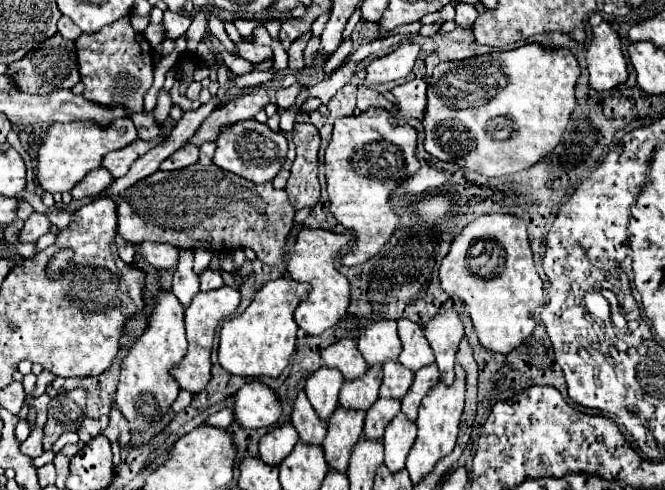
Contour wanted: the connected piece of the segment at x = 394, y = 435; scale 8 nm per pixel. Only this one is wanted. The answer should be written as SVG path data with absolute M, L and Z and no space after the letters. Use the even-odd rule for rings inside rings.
M399 413L385 431L385 465L391 473L399 473L405 469L405 459L415 443L417 427L403 413Z

